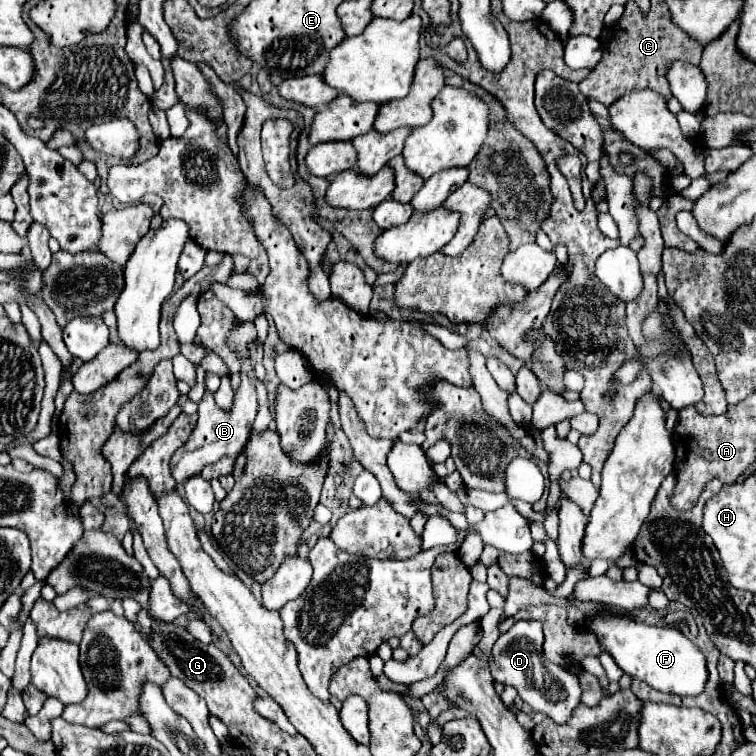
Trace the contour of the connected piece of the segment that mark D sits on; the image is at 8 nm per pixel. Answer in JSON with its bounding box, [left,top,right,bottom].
[490,620,582,724]

